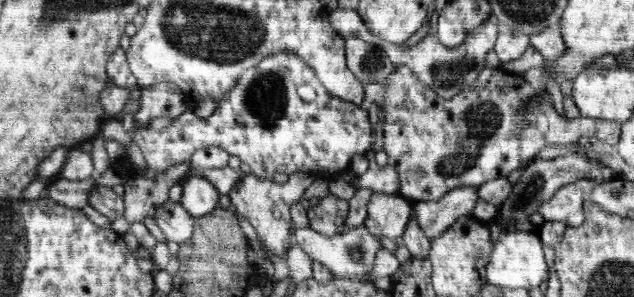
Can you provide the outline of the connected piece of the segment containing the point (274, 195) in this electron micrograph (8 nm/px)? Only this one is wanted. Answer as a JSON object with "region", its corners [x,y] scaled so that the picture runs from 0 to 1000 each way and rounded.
{"region":[[[380,579],[371,620],[364,626],[361,663],[369,694],[366,704],[374,714],[374,724],[388,734],[397,754],[405,791],[420,825],[416,886],[410,896],[412,933],[426,939],[434,919],[426,862],[453,869],[453,848],[457,842],[457,822],[461,822],[459,694],[473,677],[479,643],[497,603],[487,582],[464,582],[456,589],[453,613],[442,620],[431,606],[420,606],[418,596],[407,596],[401,582],[386,589]]]}

